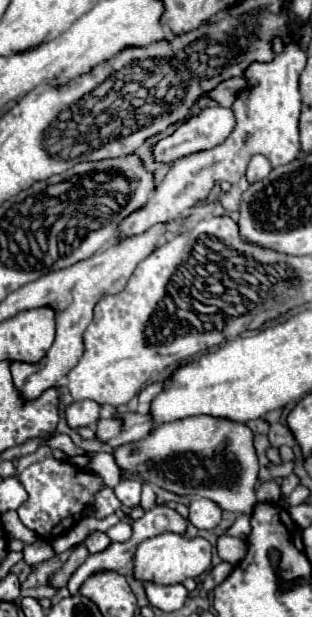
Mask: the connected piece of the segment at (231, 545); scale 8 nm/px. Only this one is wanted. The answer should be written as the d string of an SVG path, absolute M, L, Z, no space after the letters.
M218 537L216 551L222 561L228 561L232 565L238 565L242 557L246 555L246 543L242 539L230 539L230 537Z

